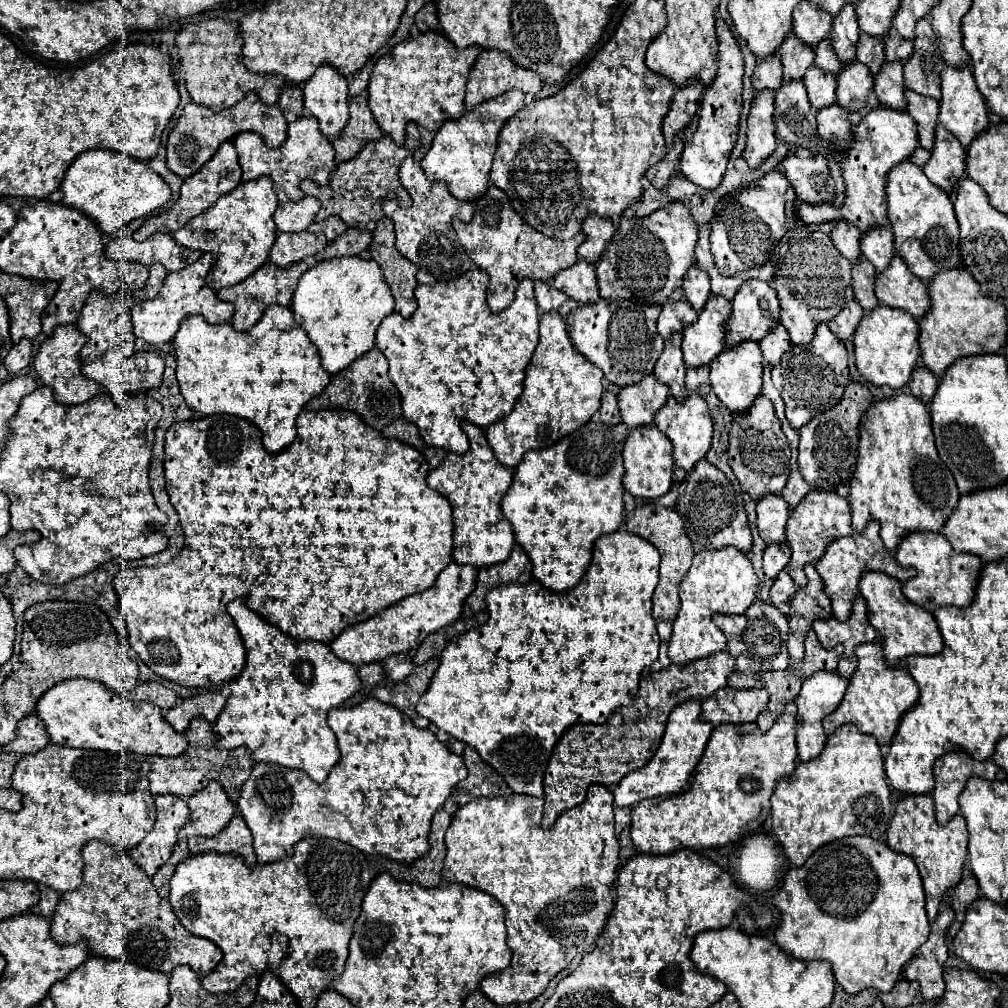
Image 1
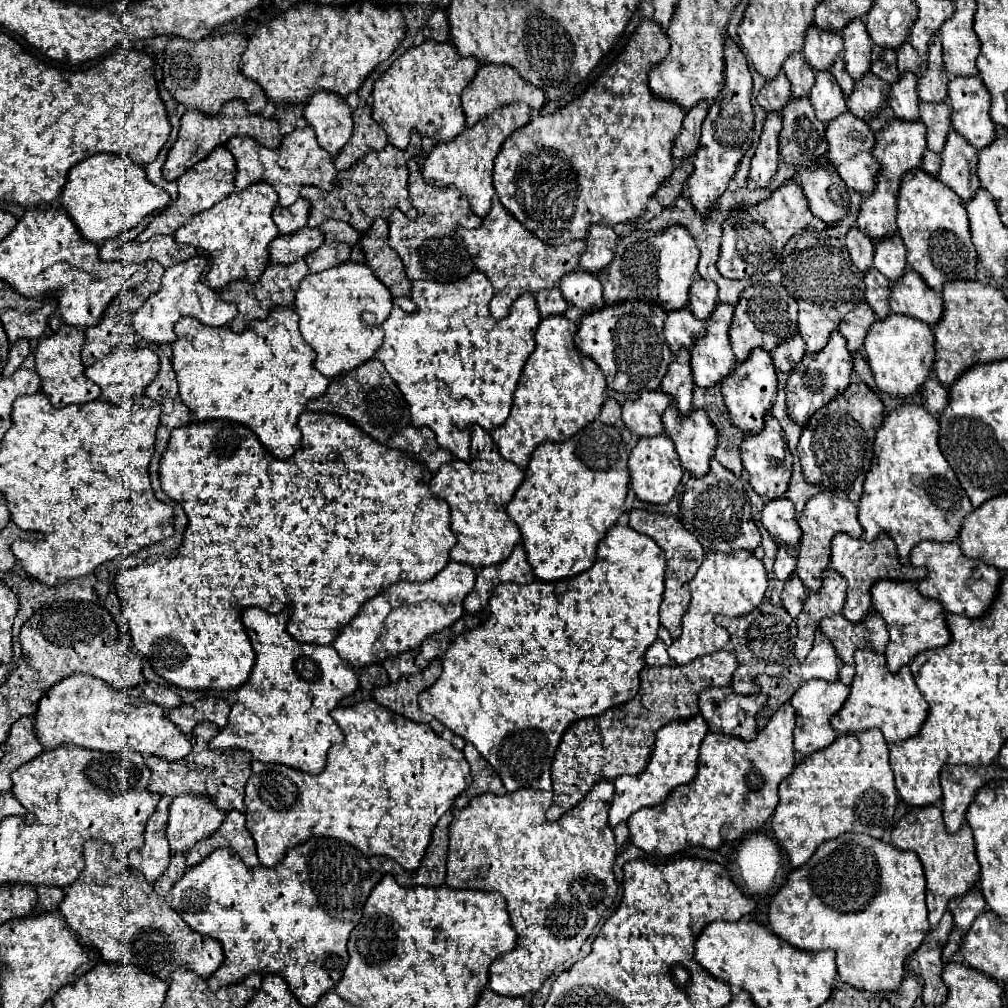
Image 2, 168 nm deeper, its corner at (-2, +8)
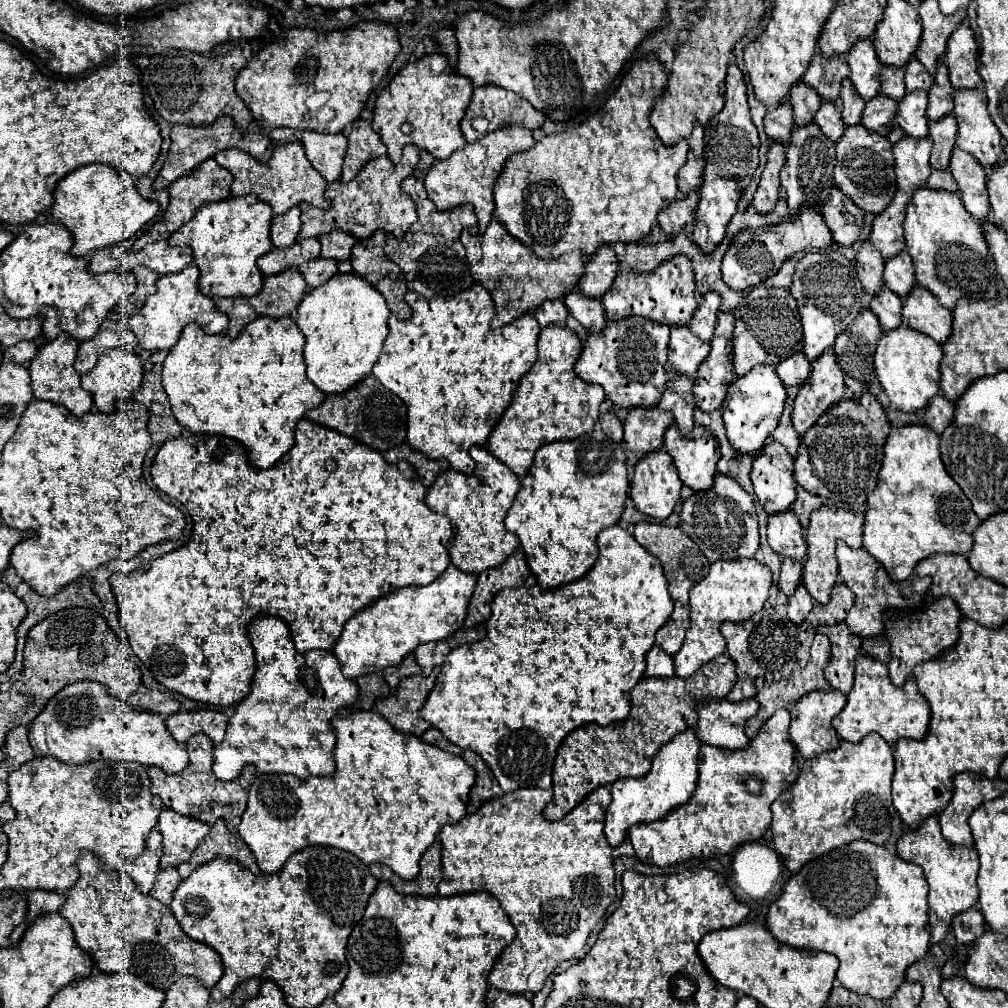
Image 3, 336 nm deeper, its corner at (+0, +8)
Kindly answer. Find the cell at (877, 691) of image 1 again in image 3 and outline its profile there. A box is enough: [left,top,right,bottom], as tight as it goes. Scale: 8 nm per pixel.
[832,655,930,743]

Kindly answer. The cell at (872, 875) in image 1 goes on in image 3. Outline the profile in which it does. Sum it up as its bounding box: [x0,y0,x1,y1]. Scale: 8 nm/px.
[768,841,930,999]

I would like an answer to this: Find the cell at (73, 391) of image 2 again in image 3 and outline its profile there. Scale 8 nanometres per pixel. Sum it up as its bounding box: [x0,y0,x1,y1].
[30,333,92,417]

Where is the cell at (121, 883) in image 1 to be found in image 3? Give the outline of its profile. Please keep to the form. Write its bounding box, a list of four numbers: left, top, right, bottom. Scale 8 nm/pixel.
[60,851,222,991]

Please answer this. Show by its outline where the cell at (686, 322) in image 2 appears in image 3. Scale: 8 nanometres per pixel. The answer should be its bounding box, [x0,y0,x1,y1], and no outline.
[666,327,710,379]

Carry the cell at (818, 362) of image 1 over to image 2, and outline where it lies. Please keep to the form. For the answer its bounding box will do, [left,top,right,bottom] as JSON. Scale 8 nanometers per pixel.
[786,331,854,425]

